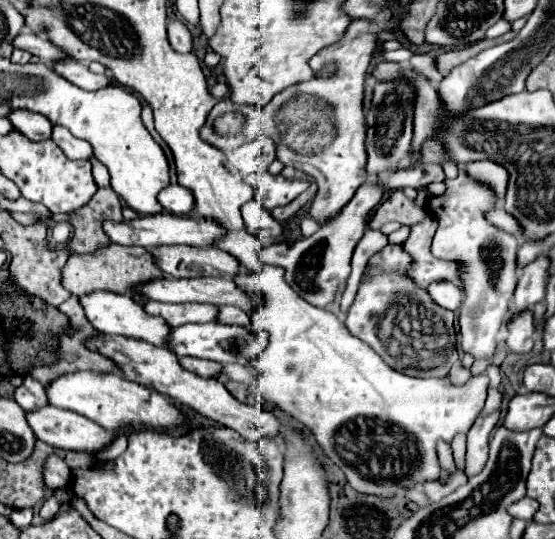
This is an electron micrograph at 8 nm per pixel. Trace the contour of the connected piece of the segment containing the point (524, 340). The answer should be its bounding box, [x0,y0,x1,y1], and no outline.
[508,313,534,355]

